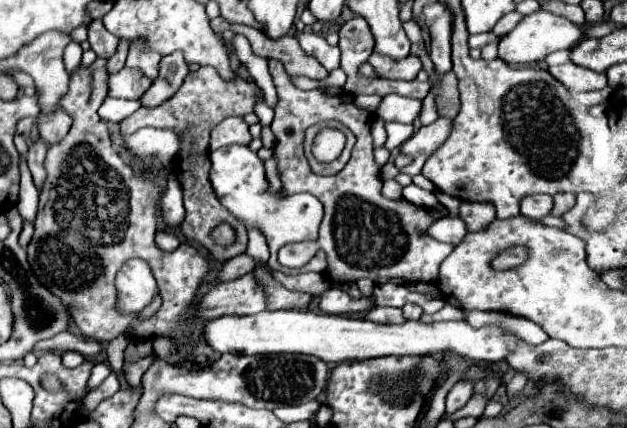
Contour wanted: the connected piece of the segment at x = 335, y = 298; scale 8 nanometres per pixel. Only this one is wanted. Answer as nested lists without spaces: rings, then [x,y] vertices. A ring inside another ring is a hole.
[[[330,288],[318,299],[318,307],[324,313],[358,313],[373,307],[373,299],[352,299],[342,288]]]

